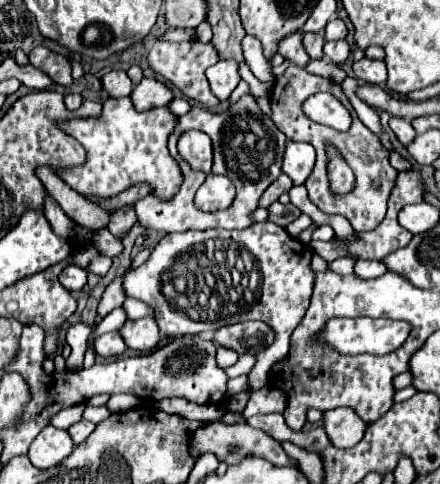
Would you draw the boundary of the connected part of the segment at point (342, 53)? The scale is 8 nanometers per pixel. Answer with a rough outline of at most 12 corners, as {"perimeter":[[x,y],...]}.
{"perimeter":[[347,41],[325,43],[325,57],[343,63],[349,57]]}

